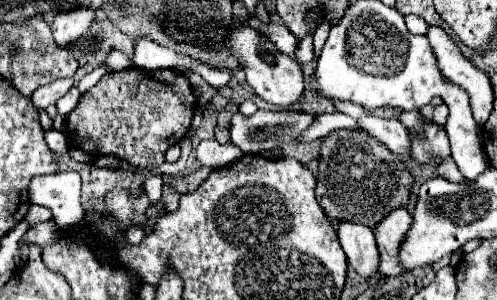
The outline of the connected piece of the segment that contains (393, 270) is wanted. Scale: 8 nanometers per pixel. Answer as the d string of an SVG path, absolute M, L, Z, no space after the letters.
M399 208L393 210L381 224L375 228L375 238L381 254L381 266L379 272L387 276L401 276L405 274L405 268L401 268L401 262L397 260L397 252L401 248L401 240L405 240L405 232L409 232L413 224L413 218L407 210Z

